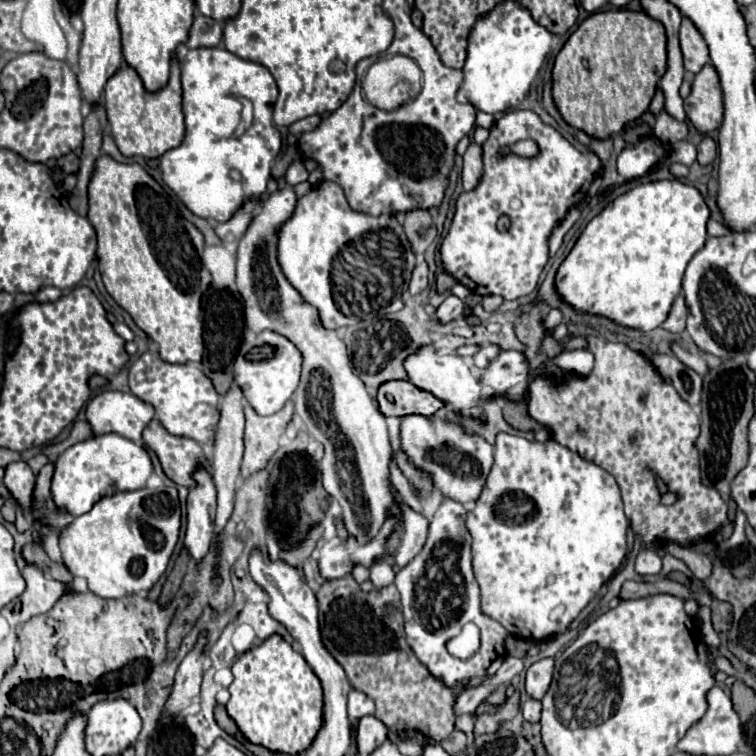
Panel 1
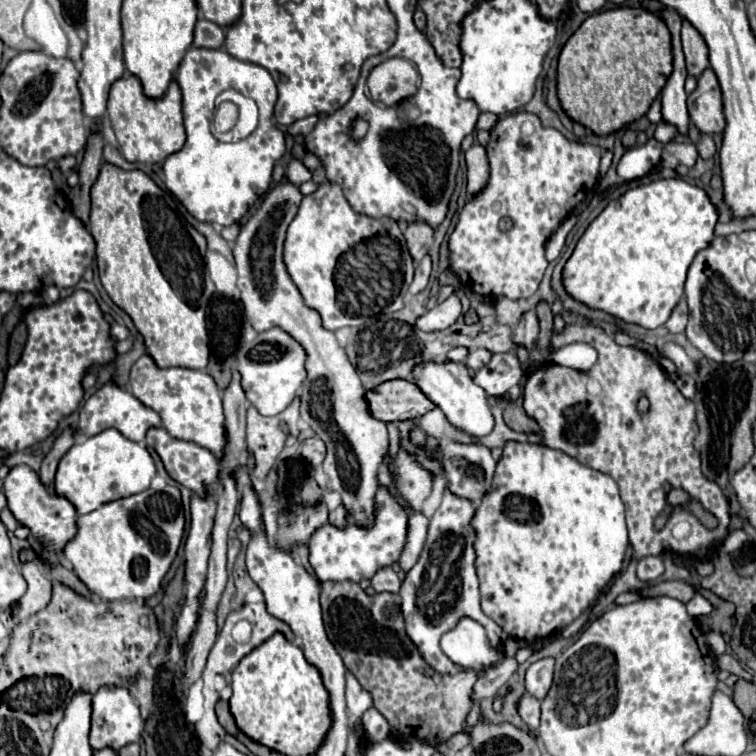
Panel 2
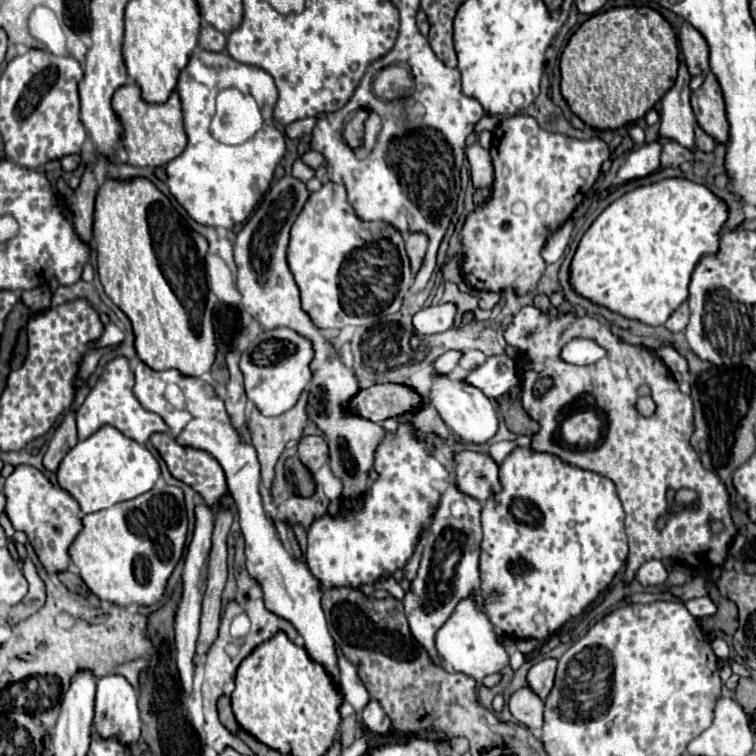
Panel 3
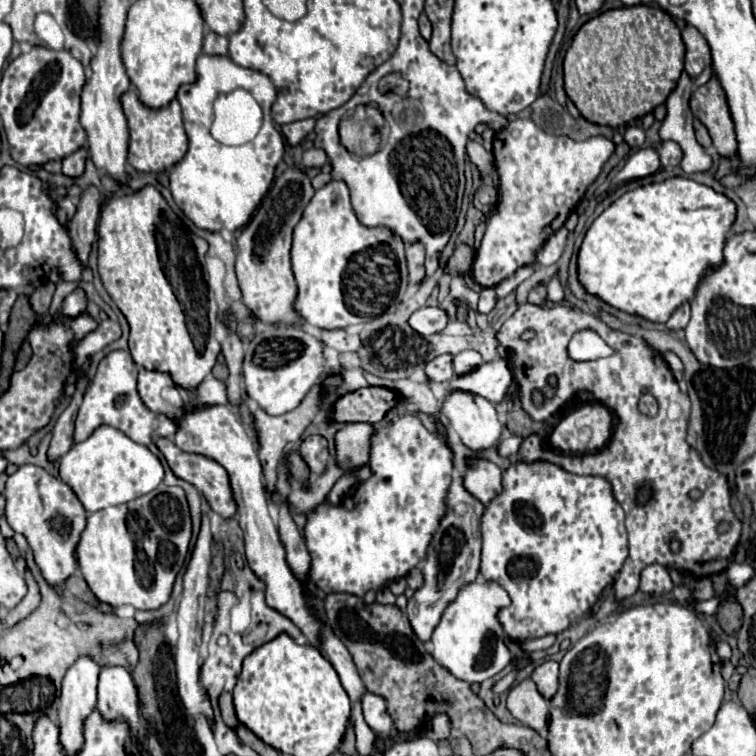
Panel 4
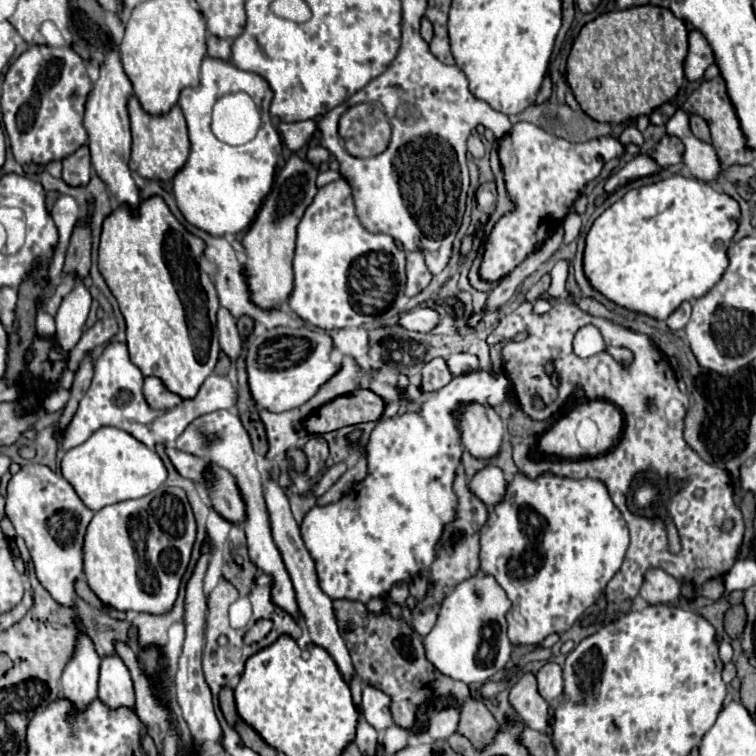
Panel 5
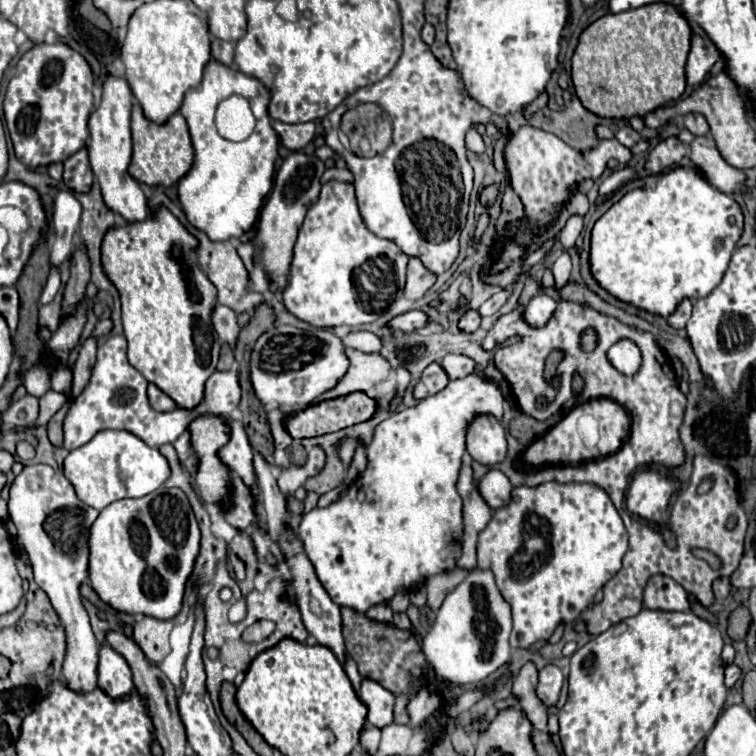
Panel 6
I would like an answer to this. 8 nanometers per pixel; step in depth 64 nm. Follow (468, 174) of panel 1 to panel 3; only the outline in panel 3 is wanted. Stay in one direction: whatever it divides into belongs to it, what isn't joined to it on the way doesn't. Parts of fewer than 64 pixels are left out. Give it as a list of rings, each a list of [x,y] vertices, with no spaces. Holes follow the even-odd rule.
[[[478,142],[466,148],[466,158],[470,162],[470,178],[476,190],[488,188],[494,180],[494,168],[488,150],[484,150]]]

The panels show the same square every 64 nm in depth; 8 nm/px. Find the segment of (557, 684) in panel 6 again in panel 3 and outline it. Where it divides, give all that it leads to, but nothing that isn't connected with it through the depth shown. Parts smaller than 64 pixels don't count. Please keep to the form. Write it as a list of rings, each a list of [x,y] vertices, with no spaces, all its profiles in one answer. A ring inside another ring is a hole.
[[[544,658],[528,670],[528,678],[526,678],[528,686],[542,700],[546,700],[546,696],[550,694],[550,690],[554,686],[554,672],[556,672],[556,660],[554,658]]]

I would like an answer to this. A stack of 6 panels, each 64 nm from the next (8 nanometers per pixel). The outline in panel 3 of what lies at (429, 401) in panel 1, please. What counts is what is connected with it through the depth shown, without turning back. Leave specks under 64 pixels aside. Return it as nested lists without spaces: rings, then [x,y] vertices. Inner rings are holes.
[[[388,382],[360,390],[358,396],[352,398],[350,410],[372,422],[382,422],[386,418],[398,418],[406,412],[416,412],[422,404],[422,396],[416,390],[404,384]]]

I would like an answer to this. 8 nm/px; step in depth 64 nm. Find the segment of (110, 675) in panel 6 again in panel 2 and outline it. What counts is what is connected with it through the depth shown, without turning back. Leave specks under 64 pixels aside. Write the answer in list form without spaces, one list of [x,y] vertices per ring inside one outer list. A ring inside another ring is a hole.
[[[100,688],[96,692],[96,696],[92,698],[92,728],[90,728],[92,750],[112,748],[118,752],[122,746],[126,746],[130,742],[138,742],[142,728],[144,728],[144,722],[140,716],[140,708],[132,700],[128,690],[124,690],[124,688],[116,688],[116,690]]]

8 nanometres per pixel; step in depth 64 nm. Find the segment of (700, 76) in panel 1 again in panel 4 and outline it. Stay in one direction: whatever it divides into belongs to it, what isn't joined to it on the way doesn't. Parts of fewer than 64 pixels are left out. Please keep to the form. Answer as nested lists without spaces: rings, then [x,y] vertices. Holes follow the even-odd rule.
[[[716,76],[696,88],[690,98],[694,116],[708,128],[714,148],[720,156],[736,156],[736,134],[728,112],[724,90]]]

